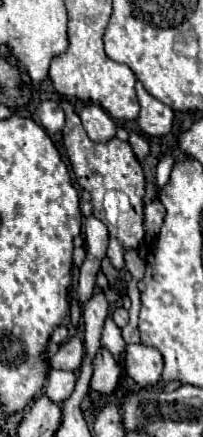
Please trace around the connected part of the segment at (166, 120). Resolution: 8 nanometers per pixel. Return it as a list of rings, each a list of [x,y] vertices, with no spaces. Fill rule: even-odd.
[[[137,82],[135,90],[137,90],[139,106],[141,106],[141,112],[139,112],[139,118],[137,118],[139,128],[141,128],[145,134],[151,134],[151,136],[169,134],[171,128],[173,128],[175,112],[173,112],[169,106],[165,106],[163,102],[159,102],[157,98],[153,98],[153,96],[143,88],[141,82]]]

